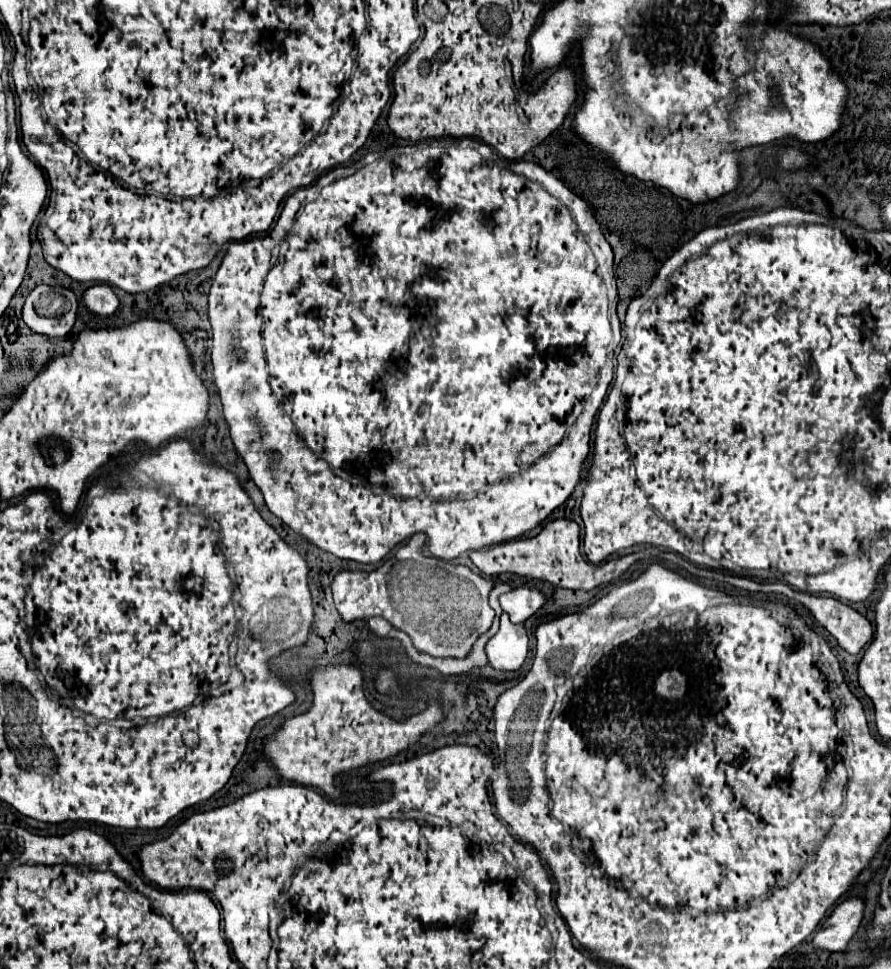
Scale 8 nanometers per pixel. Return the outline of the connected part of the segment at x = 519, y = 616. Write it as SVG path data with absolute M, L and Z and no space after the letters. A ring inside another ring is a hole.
M516 588L500 596L502 610L510 616L514 624L526 622L530 616L534 616L544 606L544 602L546 602L544 594L534 588Z

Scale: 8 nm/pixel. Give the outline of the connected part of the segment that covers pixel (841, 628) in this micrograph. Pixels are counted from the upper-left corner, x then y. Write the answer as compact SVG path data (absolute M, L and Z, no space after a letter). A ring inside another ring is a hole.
M794 590L794 600L804 604L848 654L858 654L872 640L872 624L844 602L798 590Z

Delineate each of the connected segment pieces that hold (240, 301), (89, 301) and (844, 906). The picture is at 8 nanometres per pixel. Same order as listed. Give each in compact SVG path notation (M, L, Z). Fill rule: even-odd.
M472 138L430 140L430 142L422 142L422 144L412 144L412 146L406 146L406 148L396 148L394 154L392 152L386 152L386 154L368 154L366 158L362 158L360 162L356 162L354 166L334 168L328 174L320 176L316 184L312 184L308 188L302 188L302 190L296 190L292 196L288 196L288 200L286 200L286 204L282 208L280 224L276 220L276 226L264 238L262 236L254 236L250 240L230 242L230 246L228 246L228 250L224 254L224 260L220 264L218 272L216 272L216 278L212 282L212 288L208 292L208 318L210 318L210 326L212 326L214 384L218 388L218 394L220 394L222 406L224 406L224 418L226 418L226 422L230 426L232 442L234 442L236 450L240 452L244 464L248 466L252 480L262 490L266 506L270 508L270 512L274 516L278 516L286 526L290 526L296 534L302 534L304 538L308 538L318 548L334 554L338 558L356 560L356 562L362 562L362 564L376 564L376 562L384 560L400 542L408 540L416 532L426 534L430 556L440 558L440 560L454 560L456 556L460 556L460 554L464 554L468 550L480 550L480 548L486 548L486 546L508 542L508 540L520 538L528 530L536 528L542 520L548 518L548 514L554 508L558 508L574 492L576 484L580 482L582 462L586 460L586 456L590 452L590 430L592 430L592 424L594 424L594 416L596 416L596 412L598 412L598 408L600 408L600 404L602 404L602 400L604 400L610 386L610 380L612 380L614 350L618 348L622 341L621 322L616 312L616 300L618 300L616 288L614 286L606 286L606 282L612 282L612 280L608 280L610 272L606 276L606 270L612 267L613 263L614 254L612 248L604 240L600 224L590 214L590 208L588 208L588 204L582 198L578 198L576 194L572 194L560 180L558 180L558 196L554 196L552 190L550 190L550 186L542 184L540 180L530 180L526 176L520 176L520 174L512 172L510 170L510 162L504 160L494 148L490 148L488 144L484 144L480 140L476 142ZM274 248L280 248L280 254L276 258L276 268L274 268L274 262L272 262L272 250ZM270 272L274 274L274 282L276 282L274 286L266 284Z
M98 284L84 292L84 304L100 316L112 316L118 310L120 300L108 284Z
M860 898L844 900L820 926L820 932L814 936L814 946L828 952L842 952L860 928L862 916L864 902Z

